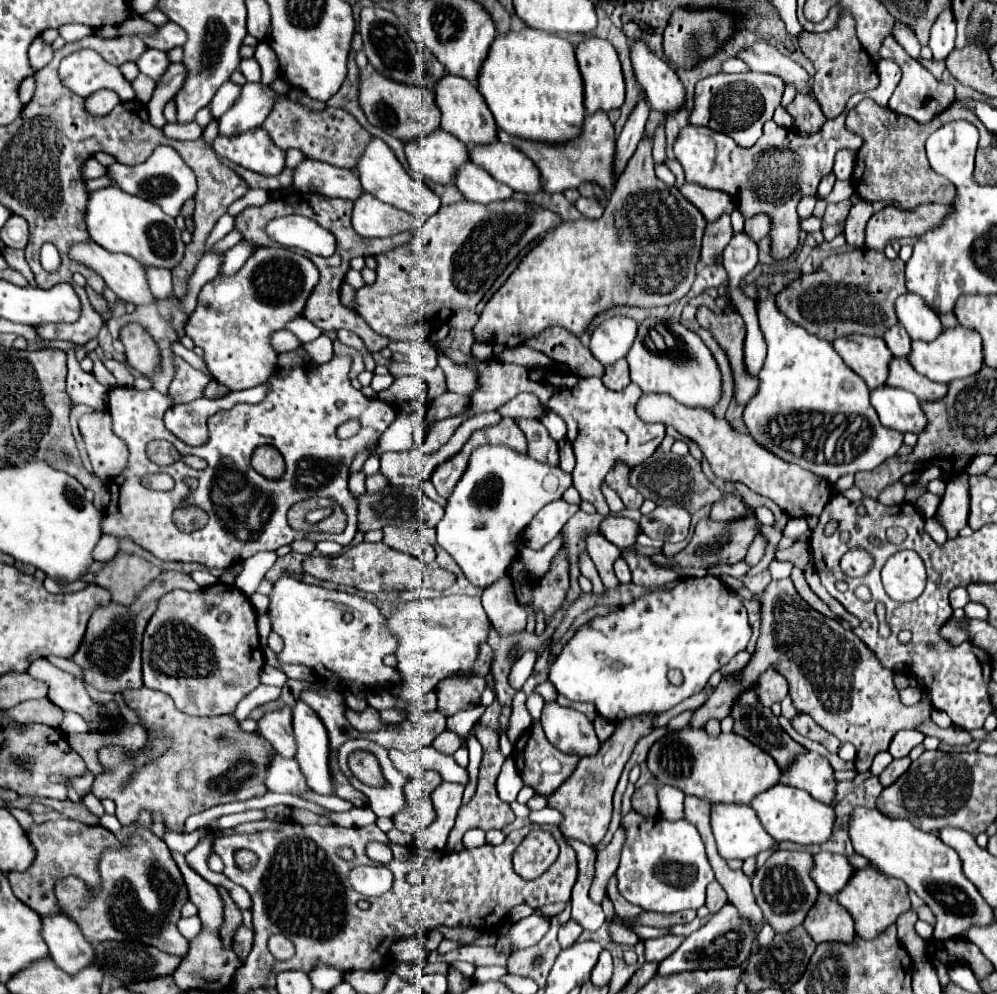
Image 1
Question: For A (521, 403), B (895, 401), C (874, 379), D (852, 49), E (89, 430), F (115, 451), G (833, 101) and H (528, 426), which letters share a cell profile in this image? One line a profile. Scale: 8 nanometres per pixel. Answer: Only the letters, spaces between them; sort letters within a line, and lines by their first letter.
A
B
C
D G
E F
H

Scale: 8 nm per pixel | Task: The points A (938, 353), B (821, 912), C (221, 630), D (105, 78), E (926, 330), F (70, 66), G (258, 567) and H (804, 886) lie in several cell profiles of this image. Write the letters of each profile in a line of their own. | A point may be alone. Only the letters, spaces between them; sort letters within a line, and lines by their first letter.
A
B
C
D F
E
G
H

